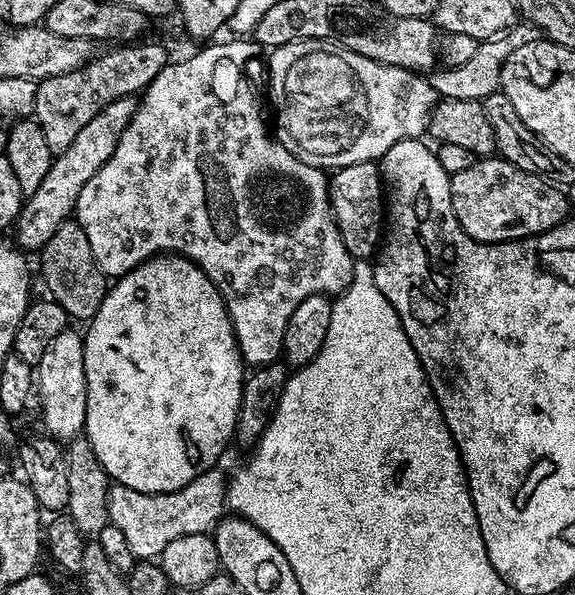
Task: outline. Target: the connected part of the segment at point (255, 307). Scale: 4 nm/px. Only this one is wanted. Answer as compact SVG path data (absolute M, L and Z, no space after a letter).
M251 40L219 41L204 45L207 47L197 51L192 58L183 58L180 62L168 61L167 66L161 68L161 72L157 72L155 79L142 91L134 116L129 120L125 132L121 132L117 148L113 148L113 156L109 156L109 160L105 160L105 164L96 172L93 180L89 180L85 188L81 188L81 196L75 202L74 217L81 224L85 236L89 236L89 248L93 248L97 268L101 268L101 272L106 274L108 279L123 277L142 262L154 258L156 254L181 254L190 262L196 262L205 272L205 276L209 276L209 280L213 280L213 284L223 293L235 339L239 345L239 355L248 367L258 368L280 361L285 328L297 304L301 304L301 300L309 300L309 296L314 294L342 294L343 289L353 280L356 259L352 258L345 248L345 240L341 240L341 231L337 228L334 214L331 213L328 175L320 167L305 164L296 151L282 146L269 129L268 119L267 122L263 119L259 98L255 95L246 72L243 71L243 65L254 56L255 50L257 51L256 43Z

